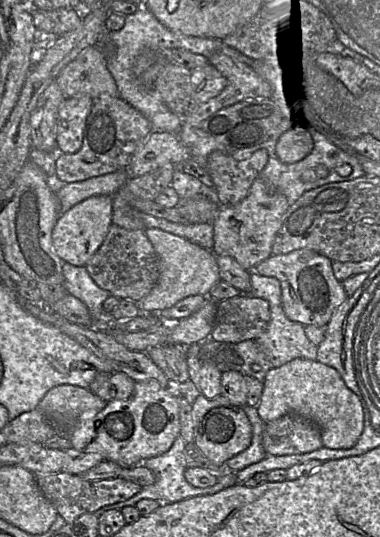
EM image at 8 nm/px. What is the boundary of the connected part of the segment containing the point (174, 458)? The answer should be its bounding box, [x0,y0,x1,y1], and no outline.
[94,434,238,518]

